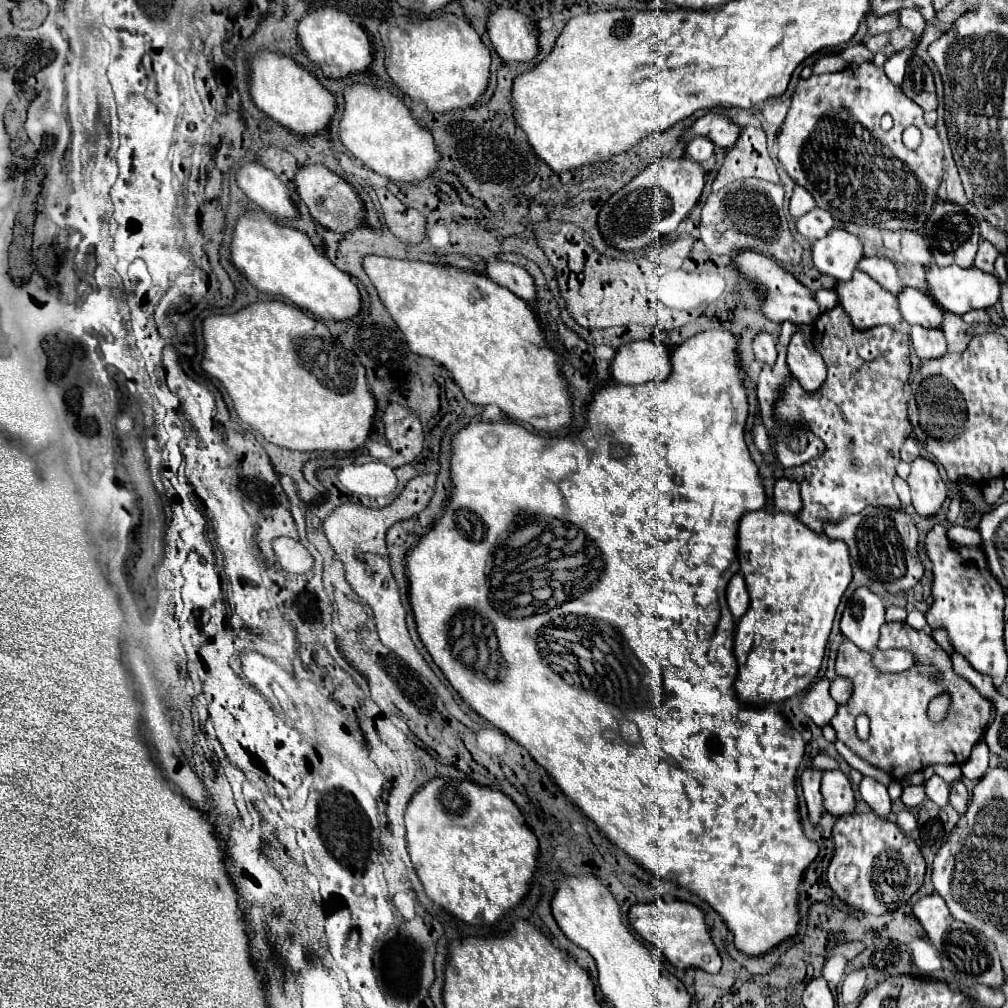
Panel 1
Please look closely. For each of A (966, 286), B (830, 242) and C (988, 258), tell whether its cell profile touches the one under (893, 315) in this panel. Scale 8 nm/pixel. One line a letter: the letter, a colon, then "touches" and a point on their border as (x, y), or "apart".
A: apart
B: touches (847, 279)
C: apart

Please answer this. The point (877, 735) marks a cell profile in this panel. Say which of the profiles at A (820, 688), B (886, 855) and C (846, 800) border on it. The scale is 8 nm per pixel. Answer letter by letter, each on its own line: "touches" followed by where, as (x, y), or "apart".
A: touches (834, 715)
B: apart
C: apart

